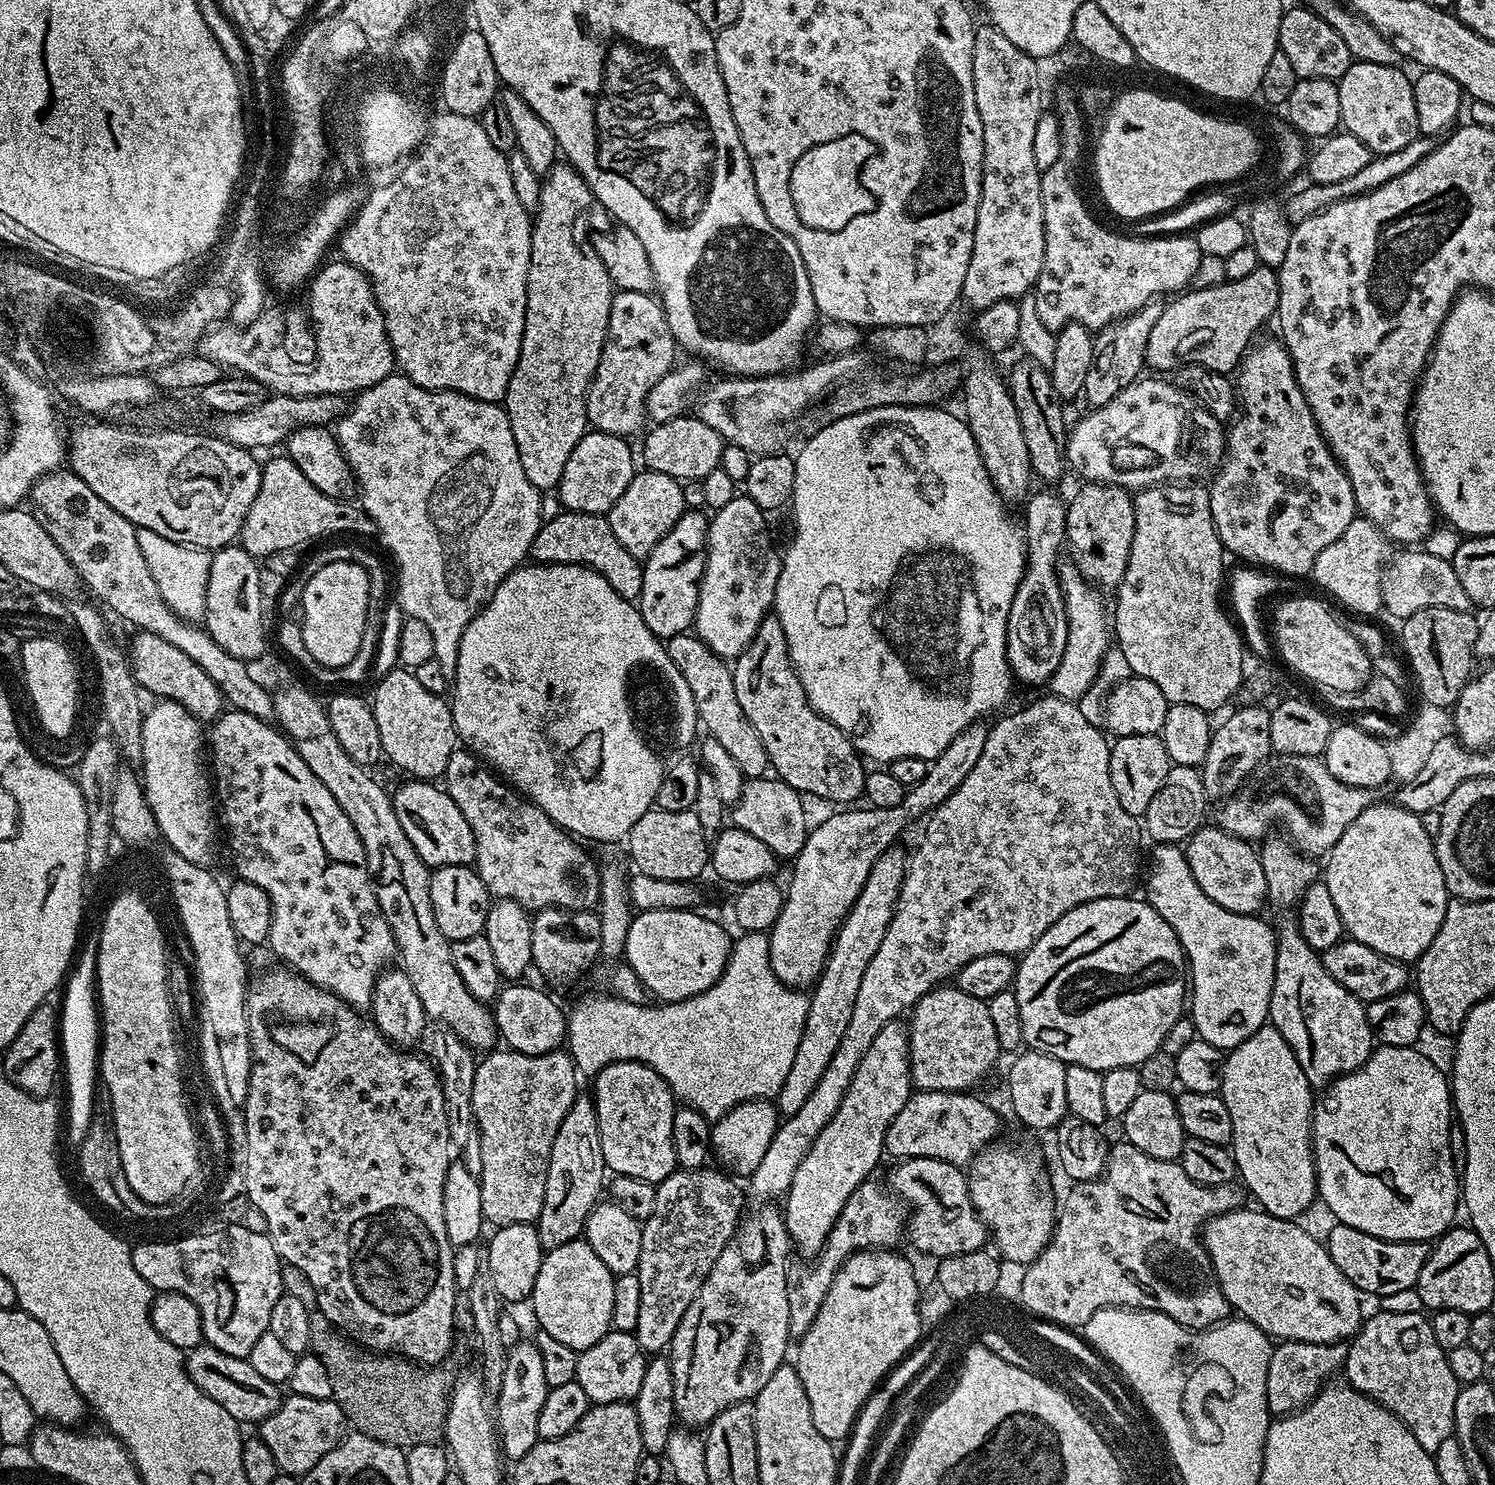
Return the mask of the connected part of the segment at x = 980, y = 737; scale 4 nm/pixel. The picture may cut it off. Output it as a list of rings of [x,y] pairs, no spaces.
[[[984,722],[966,726],[966,730],[962,730],[962,734],[958,734],[958,738],[954,738],[954,742],[950,742],[950,746],[929,763],[926,778],[922,778],[918,786],[905,791],[898,806],[852,806],[847,810],[837,810],[832,818],[809,831],[802,850],[794,857],[793,864],[796,865],[786,883],[782,914],[778,914],[778,922],[774,922],[768,933],[770,966],[787,988],[808,990],[819,980],[836,931],[854,906],[870,874],[870,866],[874,866],[877,858],[899,841],[896,839],[907,830],[911,820],[927,817],[938,805],[946,802],[958,786],[962,786],[966,774],[970,774],[978,763],[982,746],[986,746],[988,729],[989,725]]]

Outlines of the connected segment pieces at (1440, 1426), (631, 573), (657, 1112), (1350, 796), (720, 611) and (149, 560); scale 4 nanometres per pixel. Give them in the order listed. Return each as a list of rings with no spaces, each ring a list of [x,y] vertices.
[[[1376,1310],[1361,1323],[1360,1331],[1348,1344],[1342,1376],[1347,1383],[1371,1400],[1390,1410],[1418,1438],[1422,1450],[1435,1453],[1446,1438],[1454,1435],[1454,1402],[1458,1402],[1461,1385],[1450,1370],[1448,1354],[1434,1338],[1431,1319],[1420,1310]]]
[[[560,510],[557,516],[552,516],[543,521],[534,534],[534,542],[530,553],[531,559],[537,564],[584,564],[594,569],[622,598],[636,602],[639,601],[642,590],[643,563],[618,542],[614,530],[610,530],[607,515],[595,516]]]
[[[614,1062],[596,1073],[594,1083],[605,1169],[655,1185],[663,1182],[678,1168],[672,1141],[674,1097],[668,1083],[653,1068],[638,1062]]]
[[[1272,754],[1260,765],[1251,783],[1223,801],[1218,826],[1223,832],[1243,840],[1260,842],[1271,833],[1268,831],[1275,824],[1281,824],[1288,831],[1285,832],[1287,839],[1297,850],[1306,856],[1320,858],[1332,851],[1338,838],[1346,834],[1346,826],[1372,803],[1373,789],[1338,782],[1319,756]]]
[[[738,494],[726,506],[717,509],[709,521],[708,547],[705,549],[704,572],[700,580],[694,632],[716,654],[727,660],[735,660],[748,648],[758,626],[769,615],[775,603],[783,561],[779,551],[776,552],[774,548],[766,520],[767,515],[749,496]]]
[[[137,528],[136,533],[138,534],[138,546],[142,548],[142,558],[146,558],[146,566],[150,566],[150,574],[166,606],[170,606],[170,610],[179,620],[203,621],[211,555],[202,548],[191,548],[185,544],[170,542],[170,538],[162,538],[162,534],[154,534],[154,530]]]

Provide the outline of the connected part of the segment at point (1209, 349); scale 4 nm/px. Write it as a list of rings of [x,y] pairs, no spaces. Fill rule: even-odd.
[[[1257,266],[1253,272],[1246,274],[1246,278],[1223,283],[1212,284],[1209,288],[1193,287],[1191,290],[1169,299],[1167,301],[1169,304],[1165,303],[1161,307],[1158,322],[1154,322],[1154,330],[1150,330],[1150,339],[1146,341],[1144,362],[1149,369],[1157,368],[1160,371],[1157,373],[1168,374],[1175,369],[1183,368],[1186,364],[1197,364],[1225,374],[1237,371],[1240,361],[1244,358],[1244,353],[1253,343],[1252,335],[1268,319],[1271,321],[1275,317],[1280,293],[1280,278],[1277,269]]]

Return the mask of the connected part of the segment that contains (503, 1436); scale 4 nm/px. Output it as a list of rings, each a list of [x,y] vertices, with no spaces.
[[[524,1338],[507,1349],[506,1370],[502,1379],[502,1390],[494,1407],[494,1423],[498,1429],[499,1450],[509,1461],[520,1460],[536,1445],[540,1439],[538,1434],[538,1414],[542,1414],[542,1402],[546,1402],[549,1387],[546,1382],[546,1370],[542,1370],[542,1354],[538,1354],[538,1346],[531,1339]]]

